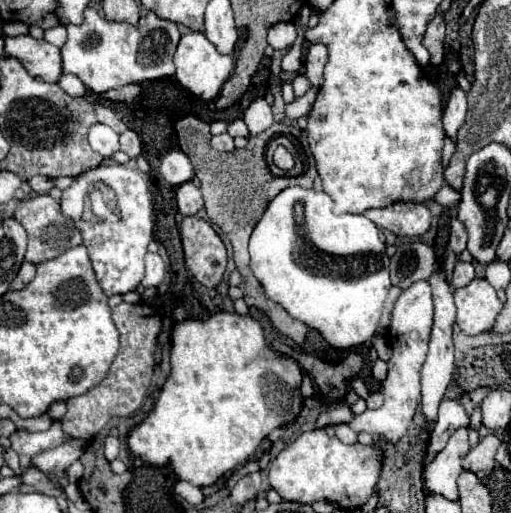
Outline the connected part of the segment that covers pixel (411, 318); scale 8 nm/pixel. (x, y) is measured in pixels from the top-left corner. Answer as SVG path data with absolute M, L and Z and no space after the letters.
M417 281L415 285L407 287L399 299L395 301L395 307L391 311L391 325L389 325L389 345L391 345L391 361L389 361L389 373L383 381L383 395L385 403L377 411L363 411L361 415L355 415L349 427L353 431L367 431L377 437L385 437L391 443L397 443L413 423L413 417L417 413L419 401L421 401L421 367L427 357L427 345L431 335L431 323L433 323L433 299L431 299L431 287L427 281Z

